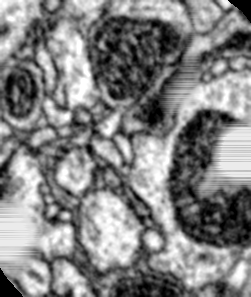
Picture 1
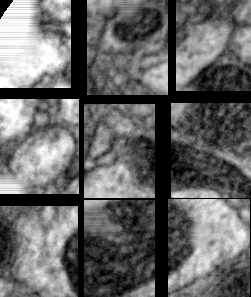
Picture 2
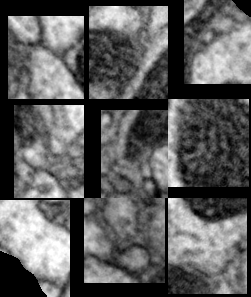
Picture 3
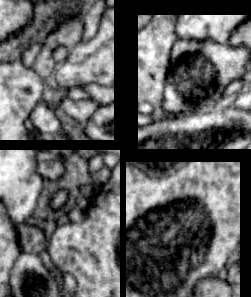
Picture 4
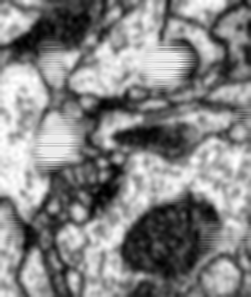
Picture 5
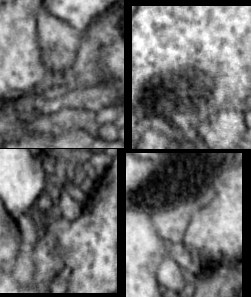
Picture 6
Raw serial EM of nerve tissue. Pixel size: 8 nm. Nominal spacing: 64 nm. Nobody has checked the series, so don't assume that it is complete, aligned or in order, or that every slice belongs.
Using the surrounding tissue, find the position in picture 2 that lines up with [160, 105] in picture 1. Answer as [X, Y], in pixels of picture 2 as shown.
[183, 166]

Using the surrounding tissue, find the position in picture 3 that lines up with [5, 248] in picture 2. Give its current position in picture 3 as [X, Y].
[191, 275]

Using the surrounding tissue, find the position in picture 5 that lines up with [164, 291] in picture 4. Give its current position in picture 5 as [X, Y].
[176, 278]

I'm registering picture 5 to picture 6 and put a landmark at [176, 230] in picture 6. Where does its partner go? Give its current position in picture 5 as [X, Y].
[60, 77]

